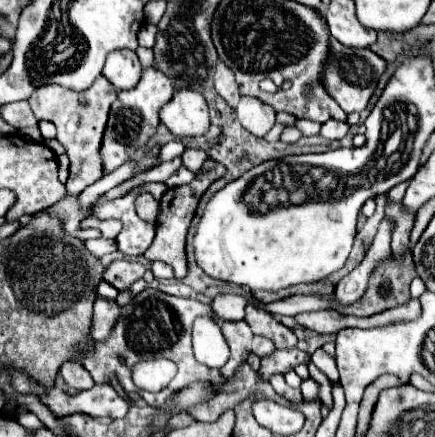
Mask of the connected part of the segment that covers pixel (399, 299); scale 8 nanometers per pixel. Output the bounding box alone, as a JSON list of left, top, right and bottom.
[335,255,417,317]

